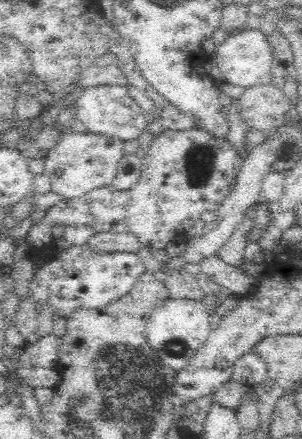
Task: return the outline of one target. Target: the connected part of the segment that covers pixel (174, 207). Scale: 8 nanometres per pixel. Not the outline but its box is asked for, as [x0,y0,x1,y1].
[26,129,243,249]

